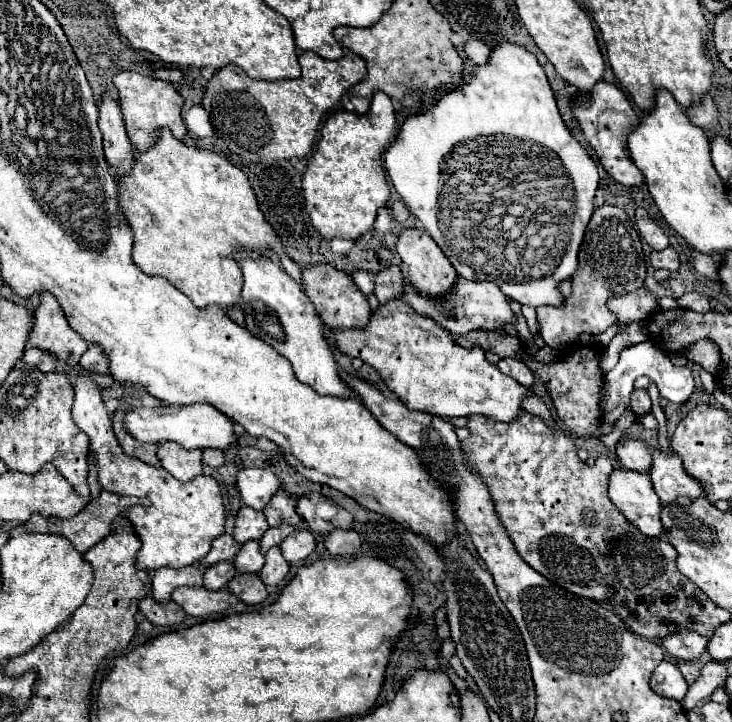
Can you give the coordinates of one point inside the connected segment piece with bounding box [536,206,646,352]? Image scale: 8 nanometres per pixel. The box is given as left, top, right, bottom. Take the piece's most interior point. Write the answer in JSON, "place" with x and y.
{"place":[611,263]}

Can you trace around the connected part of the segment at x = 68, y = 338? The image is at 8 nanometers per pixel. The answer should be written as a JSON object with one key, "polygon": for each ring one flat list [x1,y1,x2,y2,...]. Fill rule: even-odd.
{"polygon":[[42,292,40,306,34,314,36,324,28,338,28,346,42,348,54,354,58,360,78,364,80,356,88,350,88,344,68,326,58,300,50,292]]}

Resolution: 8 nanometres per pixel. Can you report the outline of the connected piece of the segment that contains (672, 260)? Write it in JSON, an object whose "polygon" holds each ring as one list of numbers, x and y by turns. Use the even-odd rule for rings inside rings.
{"polygon":[[668,246,662,252,652,252,650,262,652,262,654,268,666,268,670,272,676,272,680,268,680,258,678,258,678,254,672,246]]}

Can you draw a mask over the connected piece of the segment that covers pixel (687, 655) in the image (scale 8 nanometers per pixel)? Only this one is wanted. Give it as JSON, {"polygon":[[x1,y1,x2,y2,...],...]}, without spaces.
{"polygon":[[680,628,678,632,666,636,660,640,660,644,674,656,680,660,696,660,702,656,702,652,706,650,708,638,700,636,694,630,688,628]]}

